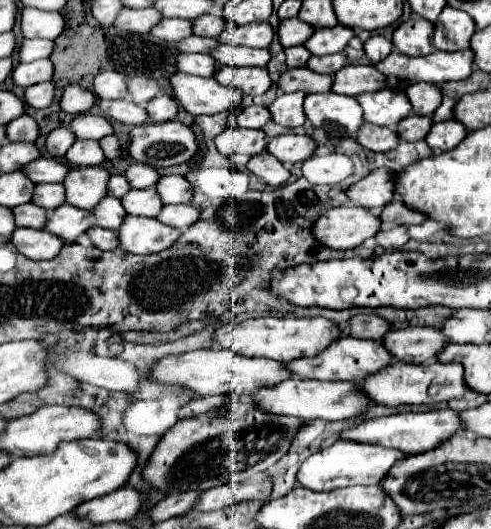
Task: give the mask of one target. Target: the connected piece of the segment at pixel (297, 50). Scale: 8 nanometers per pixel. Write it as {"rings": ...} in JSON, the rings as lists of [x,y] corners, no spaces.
{"rings":[[[294,46],[294,48],[284,48],[286,54],[286,66],[288,68],[300,68],[306,64],[310,58],[310,52],[304,46]]]}

